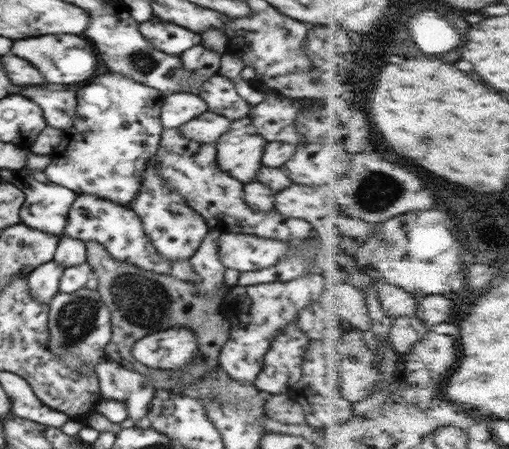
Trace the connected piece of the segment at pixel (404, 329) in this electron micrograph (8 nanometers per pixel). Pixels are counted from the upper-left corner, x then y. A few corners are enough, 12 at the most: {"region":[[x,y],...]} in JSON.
{"region":[[418,314],[397,317],[392,341],[400,354],[410,353],[430,333]]}

